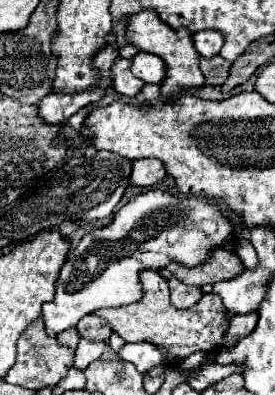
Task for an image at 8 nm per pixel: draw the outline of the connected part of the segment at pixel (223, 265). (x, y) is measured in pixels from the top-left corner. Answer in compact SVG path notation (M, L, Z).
M215 250L211 260L195 266L195 268L187 268L181 264L169 264L165 268L167 276L175 276L185 284L195 284L195 286L205 286L205 284L217 284L219 280L231 280L235 276L239 276L239 272L243 272L245 266L239 260L239 256L235 256L233 252L227 250Z

